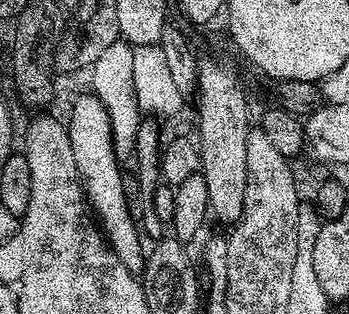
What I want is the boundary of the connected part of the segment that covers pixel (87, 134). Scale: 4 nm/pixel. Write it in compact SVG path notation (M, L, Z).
M83 93L78 103L78 111L68 120L68 130L72 141L72 154L76 156L76 169L82 174L82 188L86 190L86 202L106 236L110 248L124 261L133 275L141 276L146 269L148 251L142 248L143 232L139 220L132 217L130 202L126 200L126 180L121 171L120 160L114 152L112 121L108 119L106 106L93 93Z

